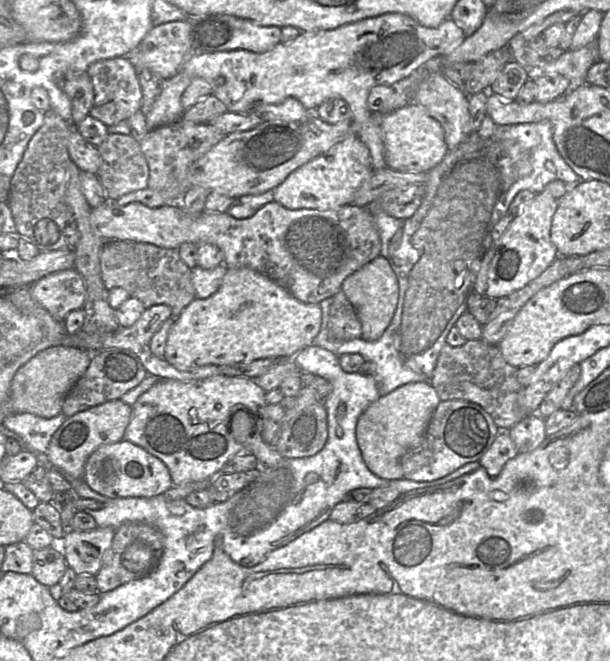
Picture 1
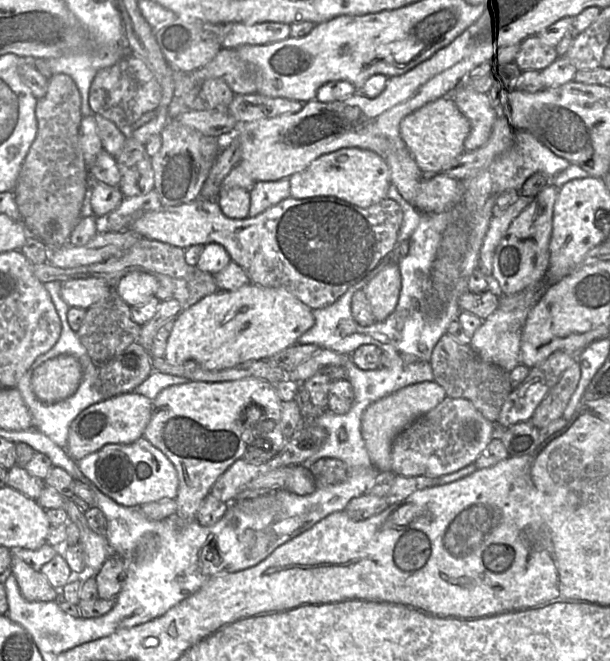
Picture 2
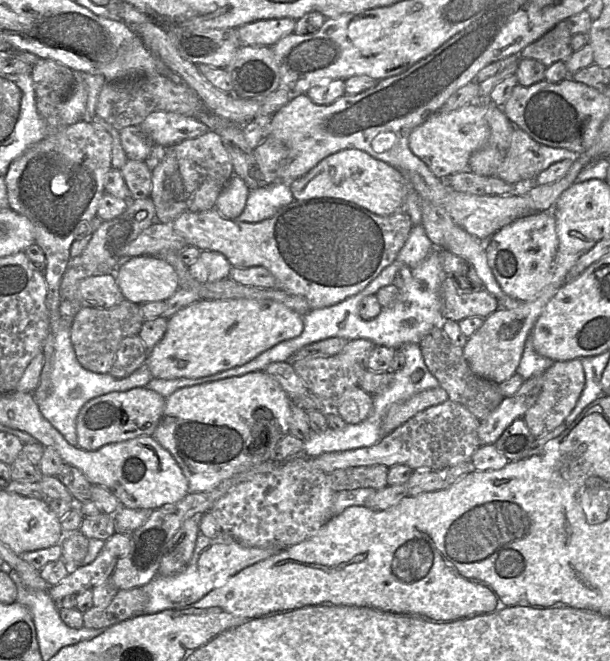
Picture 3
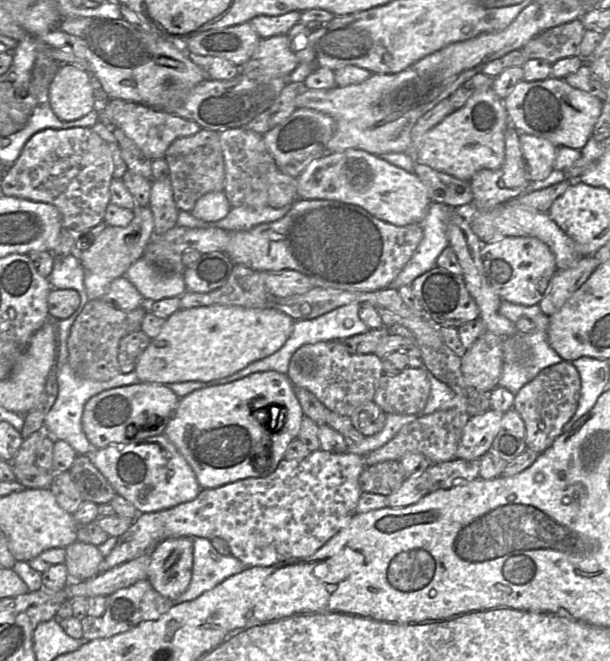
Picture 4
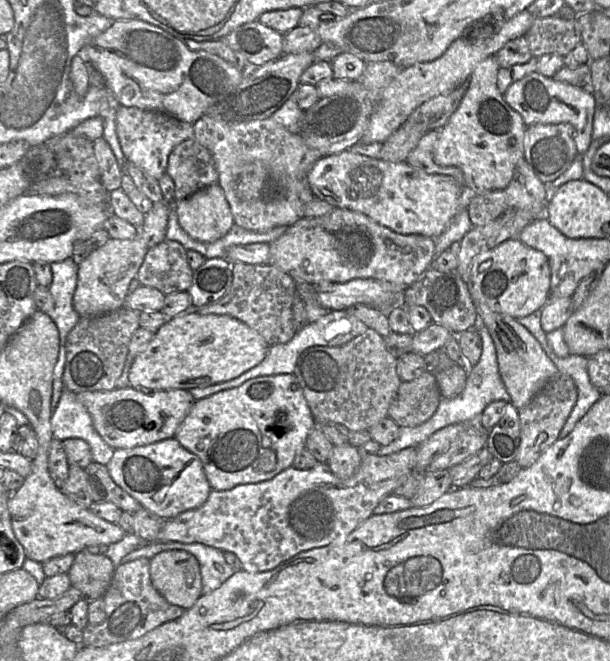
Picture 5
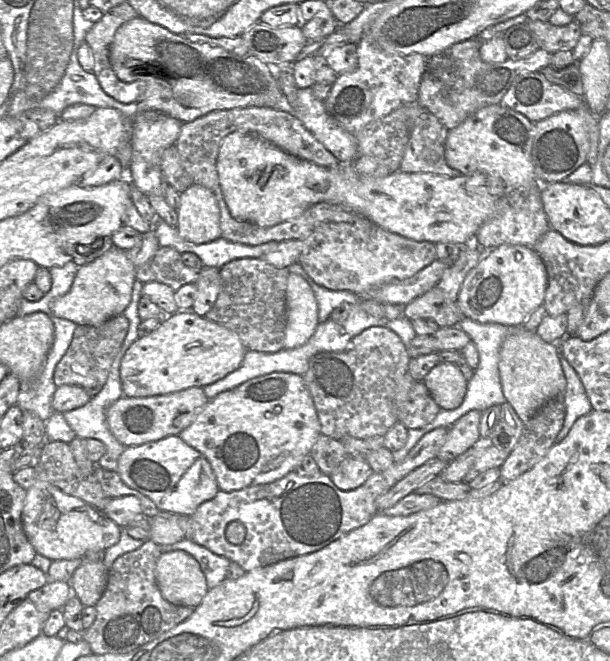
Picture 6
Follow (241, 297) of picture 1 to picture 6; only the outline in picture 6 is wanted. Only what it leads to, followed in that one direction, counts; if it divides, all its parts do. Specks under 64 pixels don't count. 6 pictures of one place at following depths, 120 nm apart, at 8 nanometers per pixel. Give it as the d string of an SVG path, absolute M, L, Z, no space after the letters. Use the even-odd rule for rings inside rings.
M192 310L165 315L154 331L139 337L125 352L120 365L122 395L128 398L142 398L208 386L239 368L246 351L237 333L199 316Z

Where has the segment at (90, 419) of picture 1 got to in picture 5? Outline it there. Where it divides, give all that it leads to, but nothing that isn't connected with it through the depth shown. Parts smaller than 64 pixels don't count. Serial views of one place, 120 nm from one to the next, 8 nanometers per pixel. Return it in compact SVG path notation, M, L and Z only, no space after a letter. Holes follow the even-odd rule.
M131 386L109 391L77 393L104 441L114 449L130 449L173 438L195 399L186 389L141 391Z

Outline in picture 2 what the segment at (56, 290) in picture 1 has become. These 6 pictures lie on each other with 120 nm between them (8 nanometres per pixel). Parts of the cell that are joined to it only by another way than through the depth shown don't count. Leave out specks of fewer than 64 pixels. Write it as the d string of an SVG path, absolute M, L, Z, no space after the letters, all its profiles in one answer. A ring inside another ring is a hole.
M87 278L62 282L61 297L69 307L87 310L104 299L111 287L103 279Z

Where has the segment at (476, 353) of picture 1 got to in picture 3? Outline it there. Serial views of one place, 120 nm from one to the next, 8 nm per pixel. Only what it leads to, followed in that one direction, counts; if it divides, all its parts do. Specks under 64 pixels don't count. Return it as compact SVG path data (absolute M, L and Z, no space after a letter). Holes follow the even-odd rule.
M440 325L433 327L420 341L424 363L439 385L448 395L448 400L458 403L469 410L480 421L493 412L504 399L499 384L475 375L469 368L463 349L454 346Z

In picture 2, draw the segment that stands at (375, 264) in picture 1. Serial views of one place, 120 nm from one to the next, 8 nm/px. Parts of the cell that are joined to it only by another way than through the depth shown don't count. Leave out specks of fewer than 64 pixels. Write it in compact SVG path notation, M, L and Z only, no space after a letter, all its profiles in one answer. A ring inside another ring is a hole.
M389 264L372 277L363 289L374 322L384 321L396 308L401 288L398 265Z

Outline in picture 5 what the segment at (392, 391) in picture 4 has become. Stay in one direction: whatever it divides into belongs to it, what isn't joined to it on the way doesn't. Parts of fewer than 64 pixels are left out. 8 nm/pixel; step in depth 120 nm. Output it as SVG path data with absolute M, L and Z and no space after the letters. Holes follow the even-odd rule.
M425 371L412 381L402 381L388 409L399 427L416 427L429 420L441 399L434 372Z

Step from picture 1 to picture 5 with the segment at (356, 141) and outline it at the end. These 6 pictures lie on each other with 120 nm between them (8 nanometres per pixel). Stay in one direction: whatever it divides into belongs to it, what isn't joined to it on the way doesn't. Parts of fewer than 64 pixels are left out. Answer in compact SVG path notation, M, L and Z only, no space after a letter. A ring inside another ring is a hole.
M347 149L340 153L331 154L318 159L307 172L306 183L315 197L331 204L333 207L361 212L377 223L388 227L389 229L400 234L420 234L433 239L438 237L449 226L450 222L463 207L467 208L468 195L470 194L470 192L452 176L429 174L419 168L410 166L405 162L389 162L381 159L374 159L372 157L357 154L351 149Z

